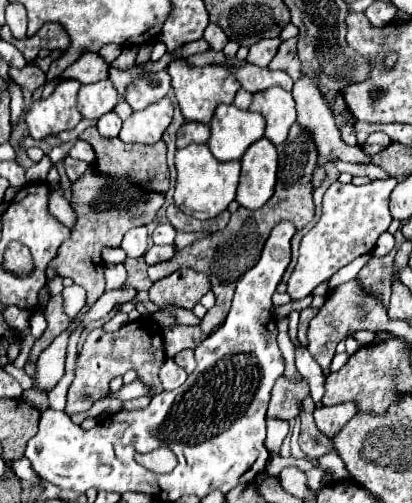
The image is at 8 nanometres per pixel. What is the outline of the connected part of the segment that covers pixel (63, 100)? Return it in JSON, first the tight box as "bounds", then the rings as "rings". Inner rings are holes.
{"bounds":[25,80,81,140],"rings":[[[61,80],[49,98],[39,98],[31,102],[31,106],[25,110],[29,136],[39,140],[75,128],[81,120],[81,114],[75,108],[77,90],[77,80]]]}

